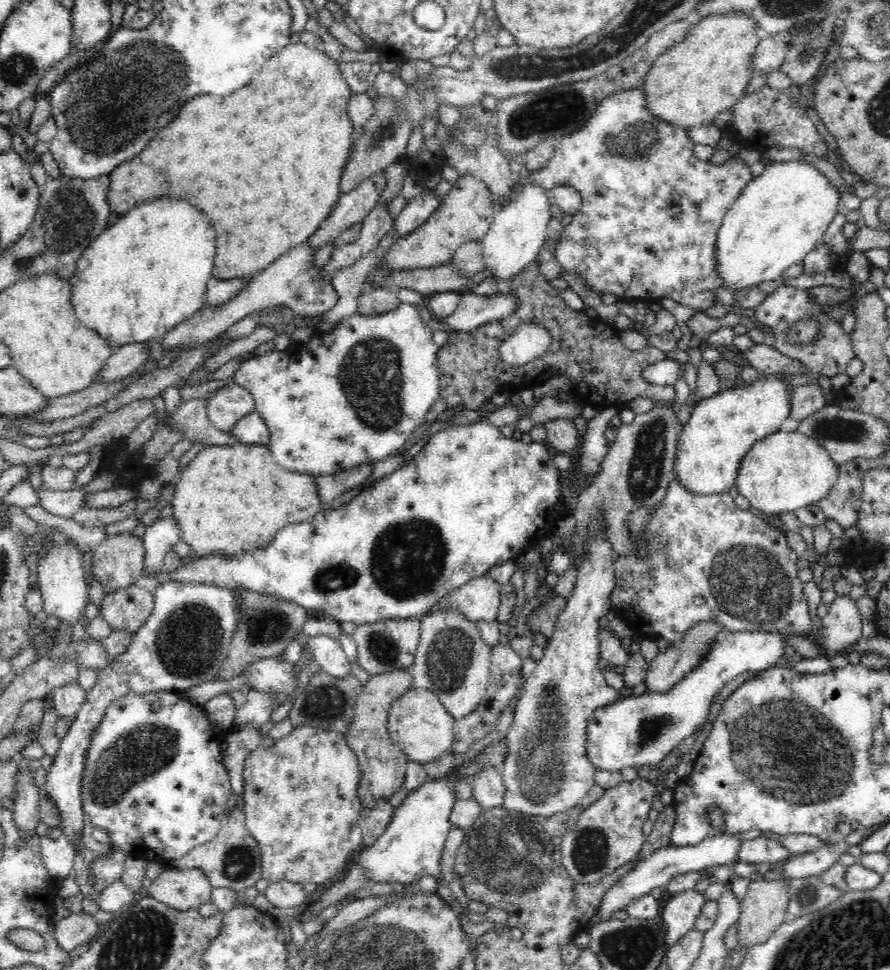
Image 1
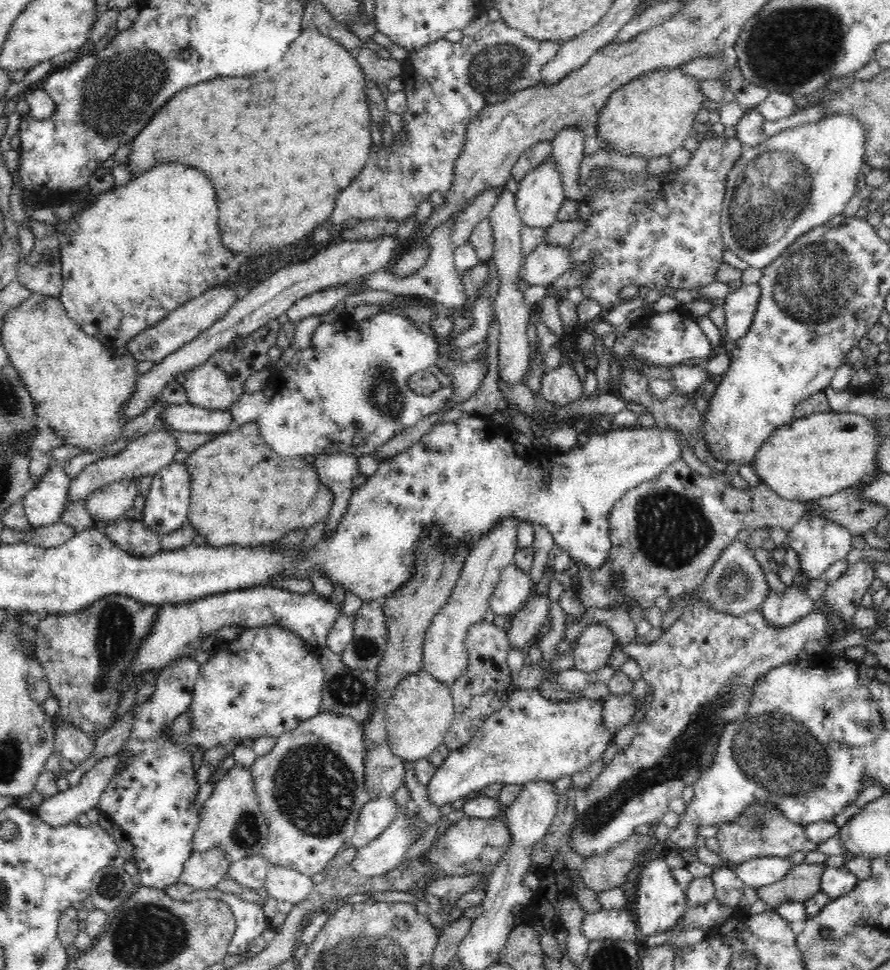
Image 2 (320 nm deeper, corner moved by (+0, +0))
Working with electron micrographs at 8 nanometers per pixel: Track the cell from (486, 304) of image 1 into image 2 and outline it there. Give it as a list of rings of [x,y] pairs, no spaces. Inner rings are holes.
[[[548,242],[538,244],[532,253],[524,258],[520,280],[532,286],[552,286],[564,272],[571,268],[571,248],[553,246]]]

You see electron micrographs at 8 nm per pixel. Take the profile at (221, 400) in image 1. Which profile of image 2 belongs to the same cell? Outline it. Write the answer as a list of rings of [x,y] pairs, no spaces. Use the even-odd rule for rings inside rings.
[[[272,319],[248,336],[234,340],[224,350],[218,350],[203,364],[188,370],[186,372],[188,378],[183,383],[188,402],[212,410],[229,409],[244,394],[242,391],[244,382],[252,374],[268,368],[270,364],[268,352],[270,352],[270,348],[277,346],[276,338],[278,338],[280,327],[281,324],[278,319]]]

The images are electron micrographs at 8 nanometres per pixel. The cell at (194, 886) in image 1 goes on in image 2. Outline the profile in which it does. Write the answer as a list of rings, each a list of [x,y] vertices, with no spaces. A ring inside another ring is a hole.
[[[222,848],[192,852],[184,865],[180,881],[192,888],[210,890],[226,877],[230,865]]]

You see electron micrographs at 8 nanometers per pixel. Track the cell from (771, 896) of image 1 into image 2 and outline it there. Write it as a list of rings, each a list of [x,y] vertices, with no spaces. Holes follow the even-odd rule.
[[[804,861],[792,865],[782,880],[760,887],[756,890],[756,896],[772,910],[783,902],[807,901],[821,890],[821,876],[825,867],[824,863],[807,864]]]

